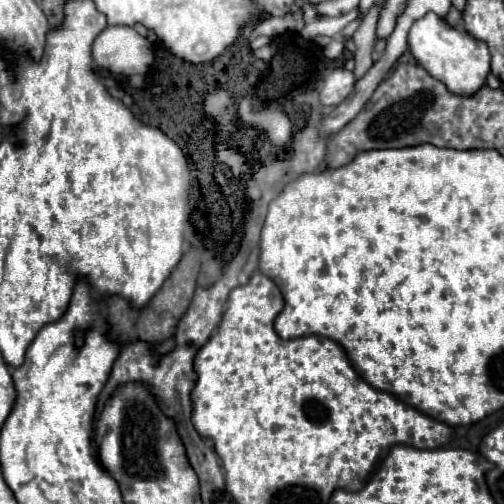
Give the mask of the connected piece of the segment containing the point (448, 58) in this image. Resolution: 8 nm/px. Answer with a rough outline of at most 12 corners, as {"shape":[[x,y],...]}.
{"shape":[[433,12],[411,26],[409,50],[453,94],[487,84],[487,44]]}

